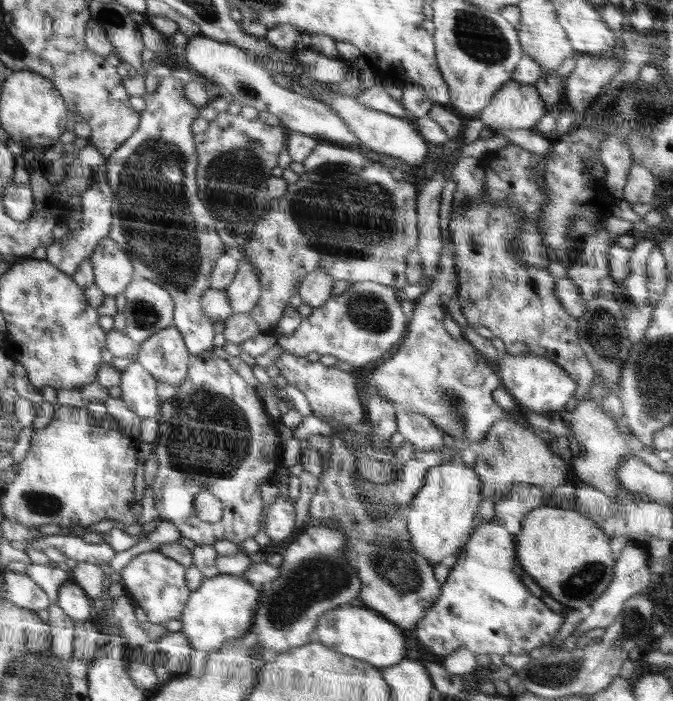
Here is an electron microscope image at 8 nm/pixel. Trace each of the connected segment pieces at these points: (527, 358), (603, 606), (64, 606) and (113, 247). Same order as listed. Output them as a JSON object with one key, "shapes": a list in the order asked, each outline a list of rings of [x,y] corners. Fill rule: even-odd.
{"shapes":[[[[501,354],[497,366],[487,359],[492,368],[501,378],[501,386],[506,389],[520,404],[534,412],[552,413],[565,408],[566,403],[577,389],[577,382],[566,371],[563,371],[552,359],[538,355],[508,355]]],[[[629,538],[627,545],[622,548],[620,558],[615,562],[613,579],[610,581],[608,588],[590,606],[592,612],[582,621],[581,625],[578,625],[578,632],[589,631],[593,628],[605,629],[610,626],[622,610],[626,600],[635,594],[647,592],[651,588],[653,576],[650,567],[646,566],[646,560],[648,560],[648,554],[645,545],[642,545],[640,541],[630,540]]],[[[72,580],[62,583],[57,592],[57,605],[71,618],[73,624],[92,618],[94,610],[92,600],[84,589]]],[[[110,237],[100,240],[89,256],[95,285],[105,296],[122,294],[133,279],[133,266],[121,246]]]]}

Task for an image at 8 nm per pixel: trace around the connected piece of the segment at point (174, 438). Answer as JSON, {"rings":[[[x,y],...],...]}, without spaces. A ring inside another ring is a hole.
{"rings":[[[204,351],[191,358],[192,361],[189,363],[186,378],[177,387],[176,394],[168,400],[161,403],[161,409],[159,410],[158,420],[159,420],[159,430],[158,439],[152,447],[149,449],[153,454],[156,455],[158,461],[158,470],[154,481],[152,482],[152,496],[154,496],[154,508],[158,510],[159,517],[162,520],[166,520],[175,524],[180,531],[181,536],[184,538],[190,538],[194,540],[196,544],[210,544],[213,545],[219,540],[231,540],[232,542],[240,544],[243,540],[248,540],[248,538],[254,538],[256,533],[262,529],[261,519],[263,517],[263,512],[265,503],[262,500],[261,492],[259,487],[266,484],[266,481],[270,476],[274,476],[282,466],[281,458],[281,448],[280,448],[280,438],[277,434],[277,428],[272,422],[272,418],[269,417],[268,413],[263,409],[261,400],[258,398],[254,387],[252,387],[245,379],[243,379],[236,371],[234,371],[228,361],[224,358],[217,357],[210,351]],[[207,491],[213,496],[216,496],[223,506],[223,517],[216,521],[215,523],[207,523],[201,521],[196,516],[196,510],[193,506],[193,500],[198,495],[198,492]]]}

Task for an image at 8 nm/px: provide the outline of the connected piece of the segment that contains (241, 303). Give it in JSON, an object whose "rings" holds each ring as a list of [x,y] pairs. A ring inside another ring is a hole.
{"rings":[[[239,260],[237,273],[226,291],[232,315],[246,314],[254,308],[261,286],[255,268],[248,261]]]}

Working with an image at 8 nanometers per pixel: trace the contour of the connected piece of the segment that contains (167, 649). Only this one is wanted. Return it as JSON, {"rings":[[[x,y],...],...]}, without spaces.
{"rings":[[[180,631],[168,633],[156,640],[158,654],[164,654],[168,658],[166,668],[175,677],[178,674],[186,674],[190,662],[190,654],[193,652],[190,641],[187,641],[184,633]]]}

